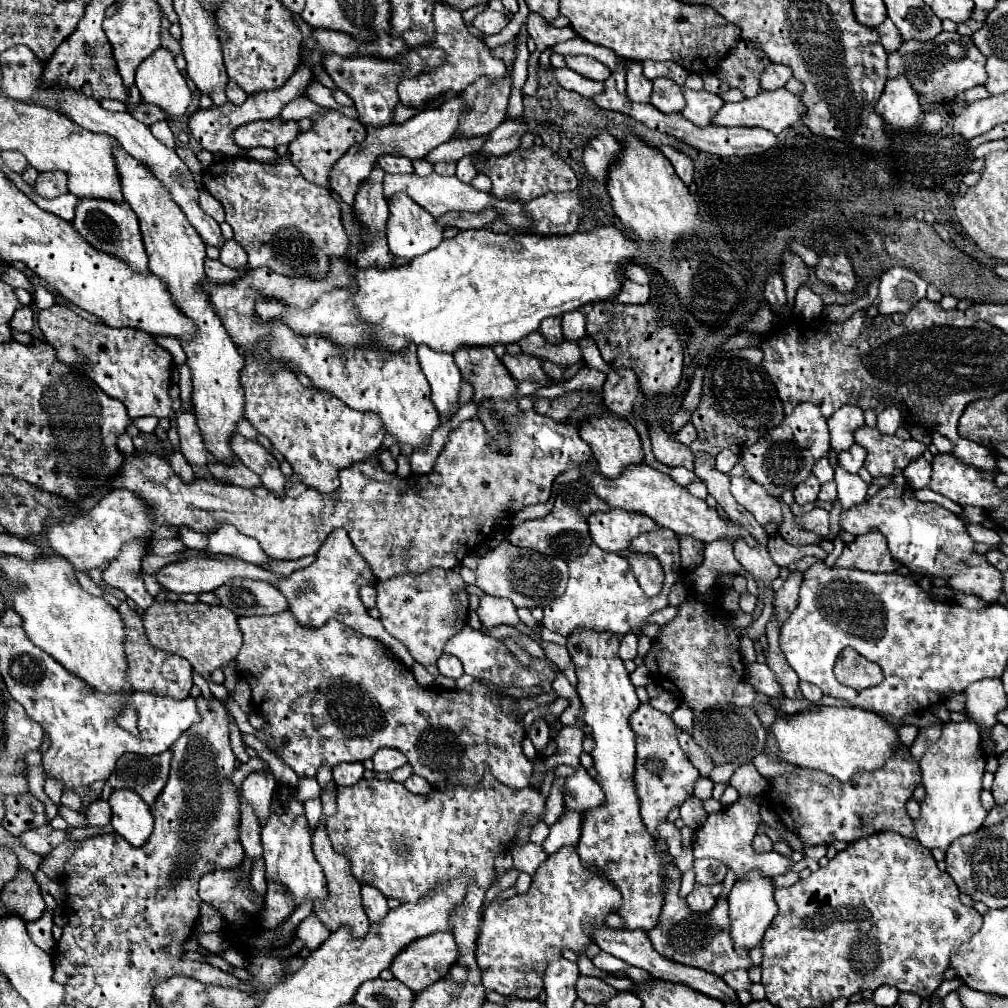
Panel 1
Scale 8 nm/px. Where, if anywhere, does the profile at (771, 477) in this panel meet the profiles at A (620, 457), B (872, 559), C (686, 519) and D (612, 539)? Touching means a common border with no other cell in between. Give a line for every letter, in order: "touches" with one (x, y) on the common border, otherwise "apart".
A: apart
B: apart
C: apart
D: apart

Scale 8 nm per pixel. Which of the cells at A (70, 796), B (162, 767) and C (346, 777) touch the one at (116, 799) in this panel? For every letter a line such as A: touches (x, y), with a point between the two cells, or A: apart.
A: apart
B: touches (139, 796)
C: apart

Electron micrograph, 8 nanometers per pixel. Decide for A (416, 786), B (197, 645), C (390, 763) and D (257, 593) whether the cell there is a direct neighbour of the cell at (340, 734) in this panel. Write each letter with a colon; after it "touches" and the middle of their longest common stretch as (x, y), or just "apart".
A: touches (424, 778)
B: touches (241, 637)
C: touches (392, 748)
D: touches (263, 614)

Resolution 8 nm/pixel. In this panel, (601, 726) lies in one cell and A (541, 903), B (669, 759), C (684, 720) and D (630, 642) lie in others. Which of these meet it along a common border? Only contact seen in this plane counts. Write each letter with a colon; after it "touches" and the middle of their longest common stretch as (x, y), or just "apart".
A: touches (602, 876)
B: touches (634, 773)
C: apart
D: touches (618, 649)

